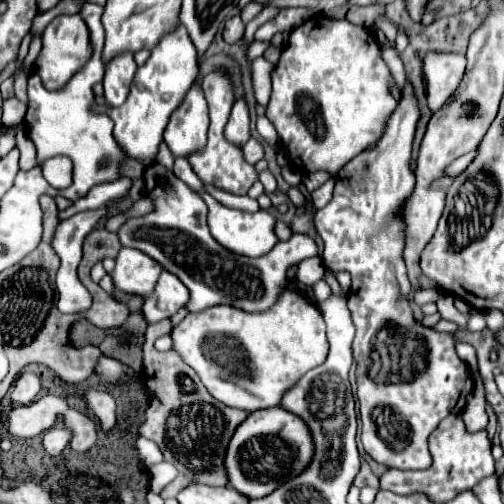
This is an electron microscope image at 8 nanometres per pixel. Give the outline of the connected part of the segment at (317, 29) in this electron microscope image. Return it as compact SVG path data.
M315 15L295 27L289 35L273 71L273 93L267 105L267 119L275 125L291 163L299 171L327 171L335 175L347 161L357 157L365 147L381 137L385 121L397 105L391 95L393 85L395 81L381 57L381 47L367 27L353 25L347 19Z

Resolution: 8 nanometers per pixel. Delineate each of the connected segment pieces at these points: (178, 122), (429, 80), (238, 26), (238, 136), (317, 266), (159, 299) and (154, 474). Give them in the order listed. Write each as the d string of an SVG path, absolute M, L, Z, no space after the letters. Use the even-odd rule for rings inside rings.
M199 81L191 85L181 103L183 105L171 113L169 125L165 129L165 143L175 157L187 157L195 149L201 149L203 141L207 141L209 127L207 101Z
M427 53L423 61L423 79L427 87L429 109L439 111L457 91L465 71L465 57L451 53Z
M233 15L233 17L227 19L227 23L225 23L223 39L225 39L227 43L235 43L235 41L239 41L239 39L243 37L243 31L245 31L245 25L243 25L241 17L239 17L239 15Z
M239 97L233 105L229 123L225 127L225 135L237 147L243 147L247 143L247 139L250 139L249 107L247 107L247 101L243 97Z
M305 259L299 263L297 281L305 285L315 285L323 277L323 261L321 259Z
M161 273L151 295L145 297L141 313L147 323L157 323L175 315L187 303L187 287L173 275Z
M161 461L161 463L157 463L157 465L151 467L149 487L151 487L153 493L161 493L161 489L163 489L167 483L171 483L175 477L177 477L177 469L175 469L171 463Z

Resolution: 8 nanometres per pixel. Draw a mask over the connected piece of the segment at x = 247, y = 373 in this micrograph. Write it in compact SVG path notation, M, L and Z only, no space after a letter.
M289 289L267 313L243 313L221 305L187 315L171 331L171 339L173 351L197 371L217 401L247 413L279 405L283 393L327 357L325 321L319 309Z

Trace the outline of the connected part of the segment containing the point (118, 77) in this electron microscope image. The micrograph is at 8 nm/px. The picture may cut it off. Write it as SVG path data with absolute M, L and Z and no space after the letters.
M129 51L119 53L105 63L103 87L105 87L105 99L111 103L111 107L119 107L127 99L127 89L131 85L135 69L137 65L133 61L133 53Z

